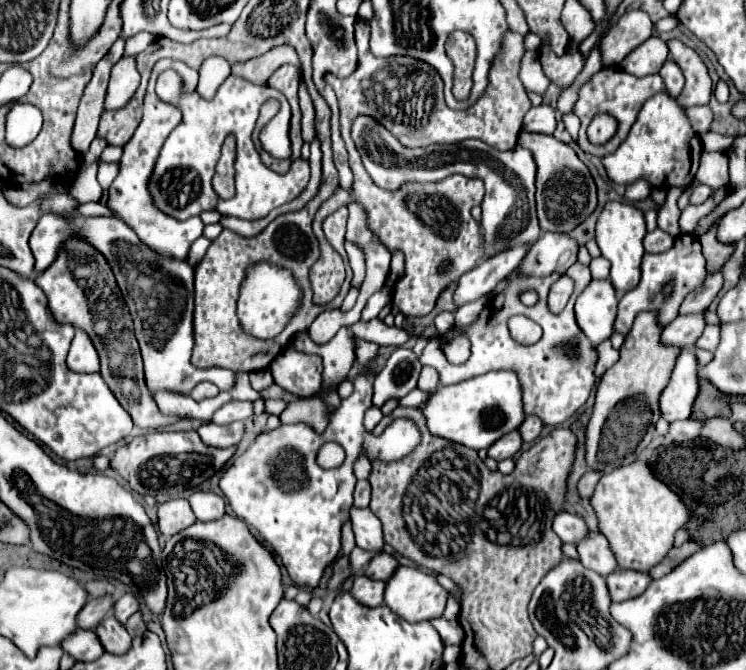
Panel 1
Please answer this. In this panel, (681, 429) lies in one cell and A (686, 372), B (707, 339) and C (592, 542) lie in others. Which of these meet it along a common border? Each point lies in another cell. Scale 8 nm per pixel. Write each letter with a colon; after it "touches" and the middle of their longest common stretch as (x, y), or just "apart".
A: touches (680, 420)
B: apart
C: apart

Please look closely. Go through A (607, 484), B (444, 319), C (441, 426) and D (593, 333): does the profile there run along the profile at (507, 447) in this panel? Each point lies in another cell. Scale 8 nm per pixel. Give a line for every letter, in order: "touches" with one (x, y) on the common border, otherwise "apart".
A: apart
B: apart
C: touches (502, 436)
D: apart

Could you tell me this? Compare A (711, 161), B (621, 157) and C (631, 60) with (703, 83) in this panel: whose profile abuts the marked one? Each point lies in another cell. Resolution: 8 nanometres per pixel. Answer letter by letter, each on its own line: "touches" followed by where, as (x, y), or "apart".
A: apart
B: touches (678, 104)
C: touches (668, 49)

